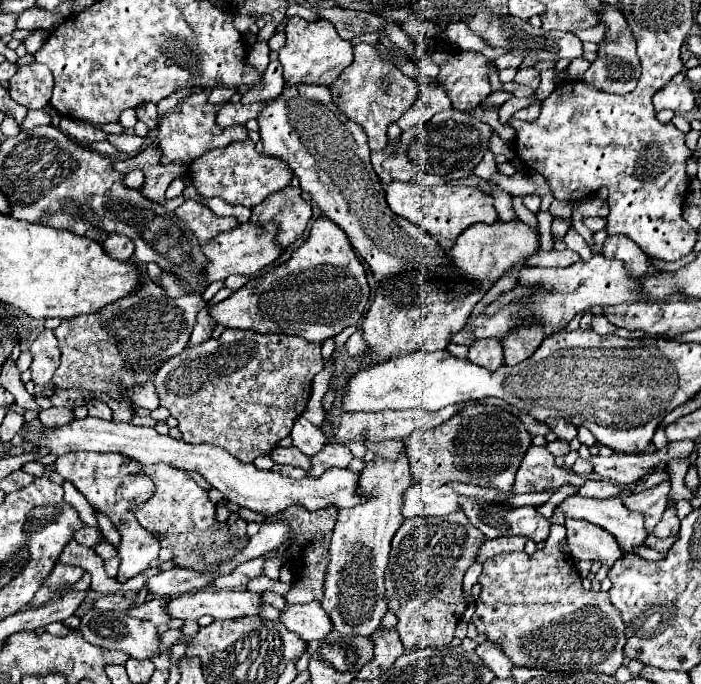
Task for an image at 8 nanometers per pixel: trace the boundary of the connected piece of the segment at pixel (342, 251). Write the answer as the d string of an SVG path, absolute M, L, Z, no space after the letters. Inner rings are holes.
M320 216L312 222L308 240L298 250L294 250L284 264L274 266L270 272L262 276L250 278L250 282L238 288L232 296L228 296L218 304L212 304L210 314L216 320L216 324L222 324L224 328L242 328L256 332L282 328L284 332L280 334L292 334L302 336L310 342L322 342L330 336L340 334L346 326L358 324L360 316L364 314L364 308L368 306L368 300L370 300L370 286L366 280L366 270L358 260L348 236L330 218Z

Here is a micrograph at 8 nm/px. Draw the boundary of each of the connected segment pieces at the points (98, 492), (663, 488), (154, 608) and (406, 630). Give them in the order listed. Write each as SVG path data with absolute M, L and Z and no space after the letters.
M72 452L72 454L64 454L58 456L58 460L54 462L58 474L72 482L82 494L84 498L88 498L88 502L92 504L92 508L104 516L110 518L110 522L114 524L114 528L120 534L120 544L116 548L116 556L120 558L120 566L118 566L118 582L128 582L130 578L134 578L136 574L144 572L156 558L160 552L160 542L156 540L156 536L148 534L148 530L144 530L138 523L132 508L138 504L144 504L152 494L154 494L154 482L150 478L144 478L138 474L136 464L122 456L122 454L98 454L98 452Z
M664 480L664 482L656 484L654 488L648 488L646 492L626 496L624 504L628 508L640 508L640 512L646 518L646 530L650 534L654 530L654 526L658 524L662 512L666 510L668 494L670 494L670 480Z
M152 598L148 602L142 602L142 604L136 604L136 606L130 606L126 612L132 616L132 618L138 618L138 620L150 620L154 626L162 626L162 624L168 624L168 614L164 612L164 604L166 604L168 598Z
M464 512L450 516L428 516L428 518L410 518L404 520L400 530L392 538L392 556L386 568L386 604L396 614L396 630L402 638L406 650L418 646L420 640L428 640L428 646L446 646L454 638L454 628L466 612L468 602L462 592L464 572L472 566L476 558L478 544L484 540L484 534L470 524Z

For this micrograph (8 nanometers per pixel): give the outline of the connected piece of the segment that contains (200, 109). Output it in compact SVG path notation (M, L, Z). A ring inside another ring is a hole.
M202 90L196 94L190 94L184 102L180 102L174 110L162 116L158 126L158 148L162 150L162 162L170 164L176 160L182 160L186 164L192 164L196 158L206 154L212 148L224 148L234 140L246 140L248 130L246 126L216 126L216 114L222 104L210 104L208 102L210 92Z

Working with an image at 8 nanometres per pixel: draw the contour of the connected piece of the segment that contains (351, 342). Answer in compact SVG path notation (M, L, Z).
M358 328L350 338L348 338L348 342L346 342L346 350L354 356L354 354L364 354L364 352L368 352L368 344L364 342L364 338L362 338L362 330Z

